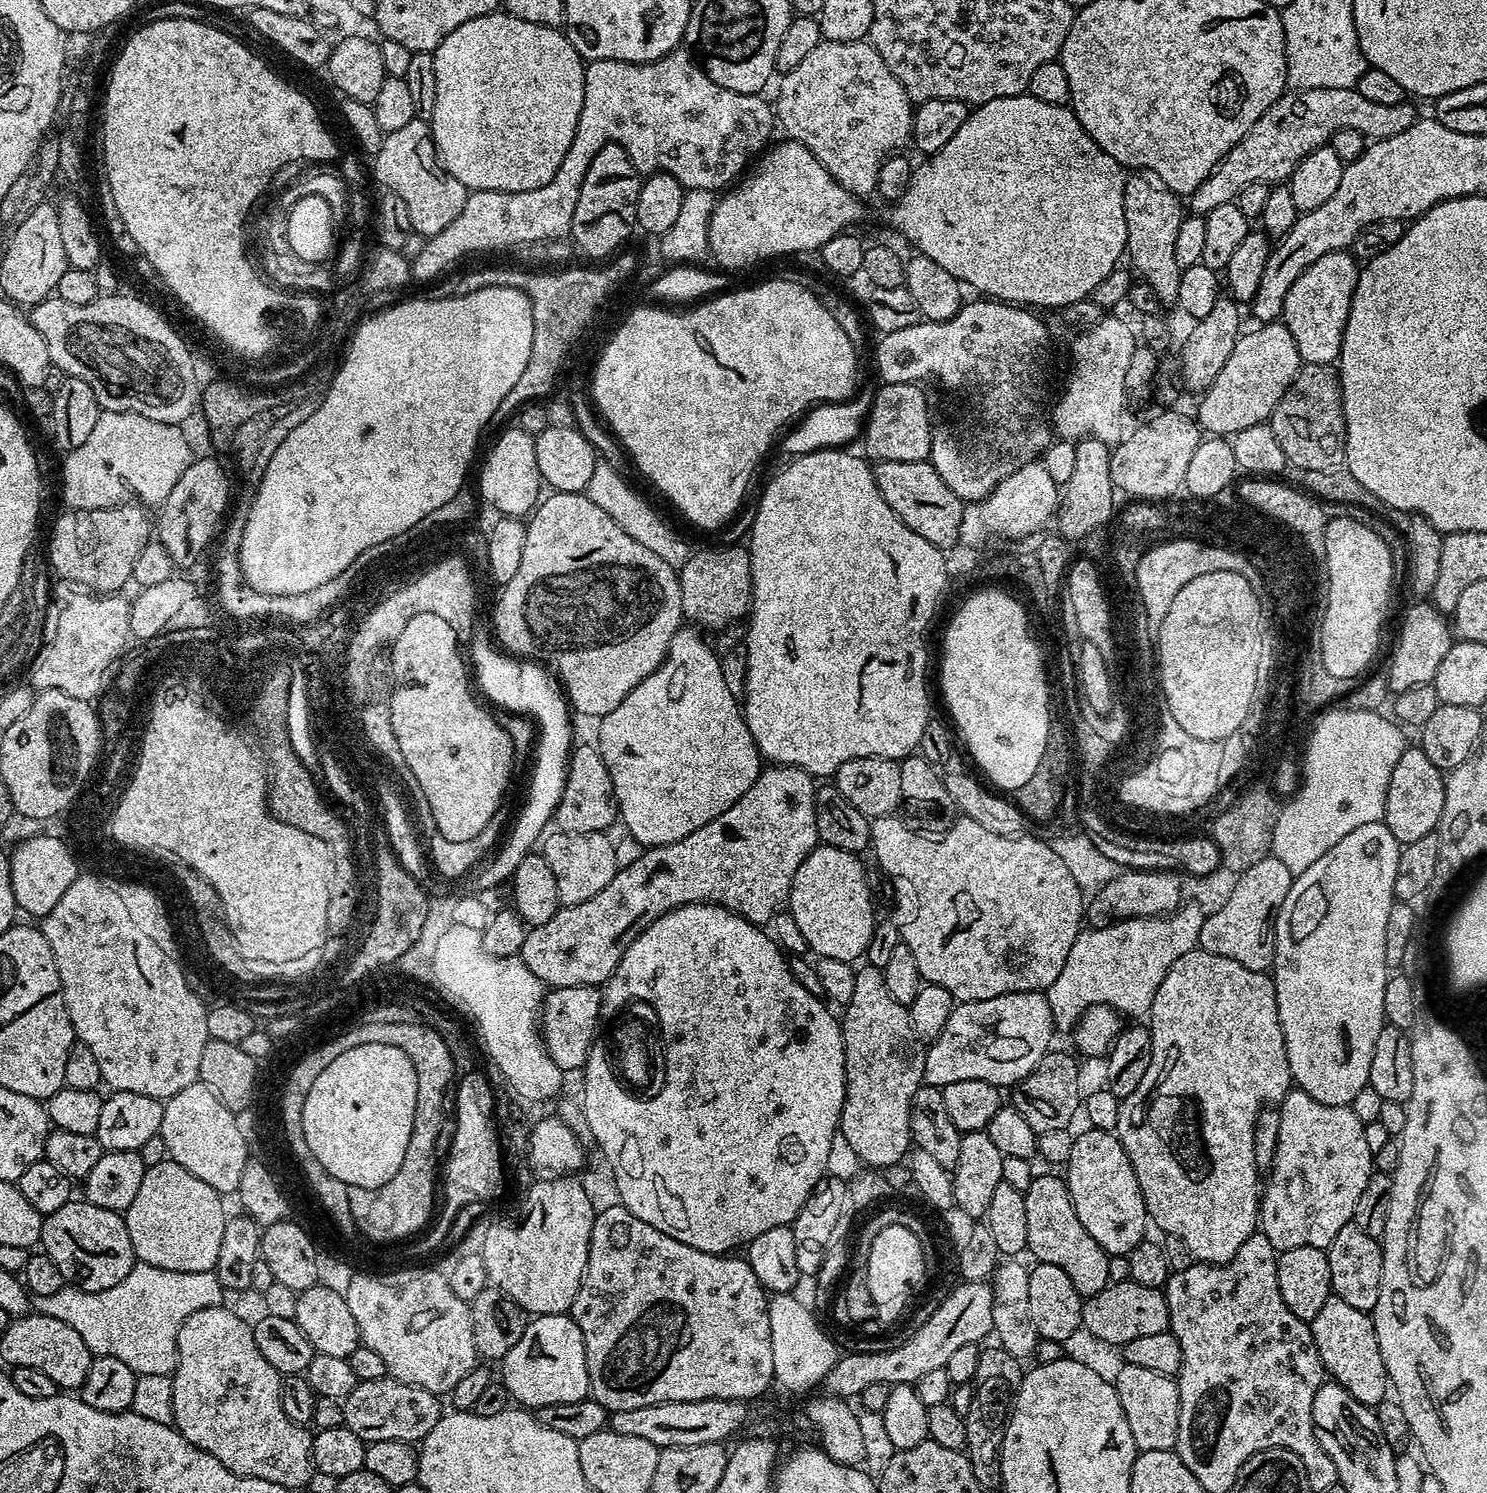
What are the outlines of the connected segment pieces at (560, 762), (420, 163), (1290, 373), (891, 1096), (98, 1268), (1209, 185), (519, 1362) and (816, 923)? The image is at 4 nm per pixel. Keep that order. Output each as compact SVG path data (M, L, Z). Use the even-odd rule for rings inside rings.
M478 620L473 625L468 642L468 656L479 691L482 694L484 692L490 701L504 708L503 711L523 714L529 721L534 722L535 731L538 733L534 740L536 761L532 764L532 777L528 780L528 797L525 798L520 813L514 816L502 840L508 848L502 856L502 876L511 881L512 875L522 863L522 858L533 855L535 848L532 847L541 843L546 832L544 827L553 823L556 807L562 798L568 773L568 757L574 747L572 720L568 717L570 705L555 675L537 661L525 659L514 676L506 676L506 670L500 670L504 652L494 647L489 625L485 621L483 623L482 620Z
M411 120L399 130L384 133L382 146L374 154L370 172L381 184L381 189L398 194L410 213L410 226L413 232L425 238L442 234L466 206L470 189L458 178L454 178L444 169L439 156L436 155L436 144L432 140L433 125L427 120Z
M1264 322L1256 327L1260 328L1241 335L1214 382L1199 397L1198 423L1205 433L1228 438L1246 426L1271 421L1272 411L1300 373L1302 361L1288 327L1282 322Z
M864 966L857 971L854 994L843 1012L845 1086L838 1132L869 1169L888 1170L910 1152L912 1099L925 1083L926 1048L914 1034L907 1007L890 998L879 968Z
M87 1198L68 1200L62 1210L54 1210L54 1214L43 1217L43 1221L40 1231L43 1255L49 1256L54 1266L62 1270L62 1278L73 1288L84 1292L110 1290L110 1286L118 1286L138 1262L123 1215L94 1206Z
M1301 88L1285 91L1225 154L1223 162L1204 179L1202 186L1198 186L1198 190L1187 197L1187 207L1193 213L1206 214L1214 206L1233 203L1242 186L1250 186L1250 182L1272 186L1287 181L1302 158L1325 147L1338 130L1358 130L1369 141L1385 140L1394 138L1394 134L1402 134L1402 130L1410 130L1417 119L1418 113L1411 102L1382 106L1379 102L1369 102L1362 98L1362 94L1358 94L1355 88Z
M571 1315L538 1316L529 1319L521 1338L515 1343L514 1348L504 1356L502 1367L504 1367L502 1383L508 1387L509 1397L525 1409L549 1408L555 1404L589 1399L590 1385L586 1366L586 1346L582 1338L582 1330L578 1330Z
M820 844L798 866L798 874L794 874L786 904L794 922L798 922L798 930L802 930L802 938L806 938L809 949L816 951L817 957L856 962L868 951L878 917L860 859L857 853Z

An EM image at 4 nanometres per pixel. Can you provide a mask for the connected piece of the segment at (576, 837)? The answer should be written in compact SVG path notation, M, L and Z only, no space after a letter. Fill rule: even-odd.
M553 831L545 835L542 840L542 854L546 862L550 862L550 870L554 874L554 882L558 882L558 894L561 905L577 904L586 902L586 898L594 898L598 890L603 890L614 878L616 873L616 845L611 835L602 832L591 832L590 834L574 834L573 832Z

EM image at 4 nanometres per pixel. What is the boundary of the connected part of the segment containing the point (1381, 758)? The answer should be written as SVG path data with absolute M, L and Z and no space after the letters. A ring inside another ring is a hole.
M1351 706L1336 707L1315 717L1302 752L1299 788L1291 797L1292 806L1274 828L1271 855L1286 862L1293 877L1310 870L1350 830L1383 821L1390 774L1394 774L1406 747L1401 729L1387 715Z

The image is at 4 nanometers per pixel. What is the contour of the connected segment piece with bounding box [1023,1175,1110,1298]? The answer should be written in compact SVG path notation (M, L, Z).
M1037 1175L1030 1182L1030 1190L1024 1193L1026 1202L1026 1238L1027 1251L1036 1255L1041 1264L1058 1266L1058 1270L1066 1270L1066 1278L1074 1282L1074 1290L1082 1298L1098 1294L1108 1287L1108 1258L1105 1252L1090 1234L1086 1234L1086 1226L1078 1222L1078 1214L1072 1205L1072 1196L1068 1193L1067 1183L1056 1176Z

